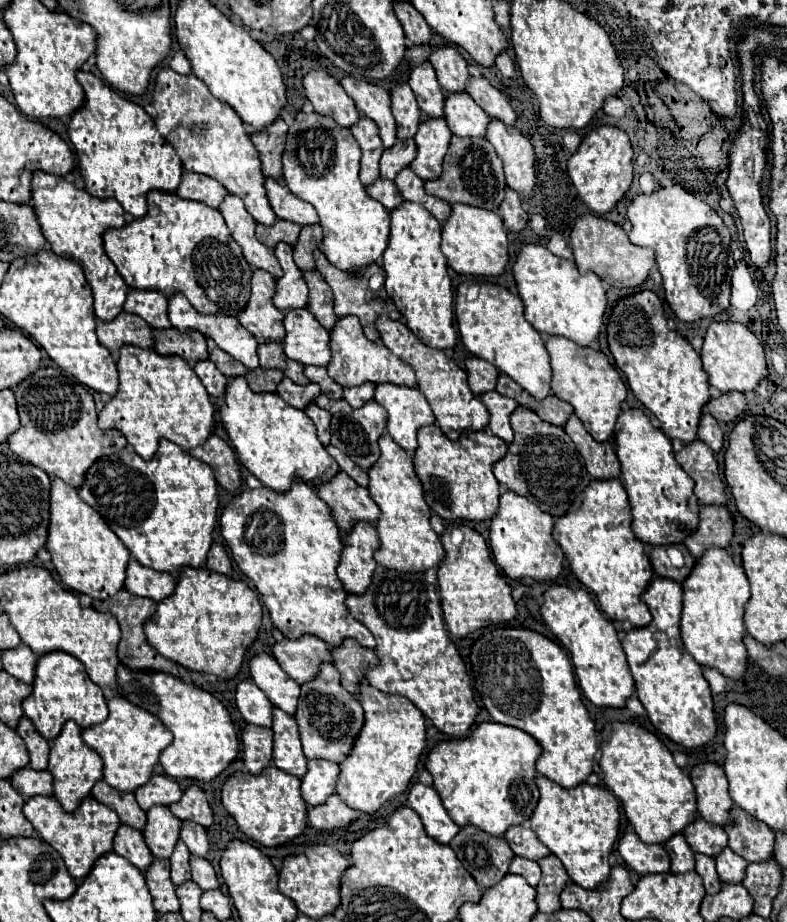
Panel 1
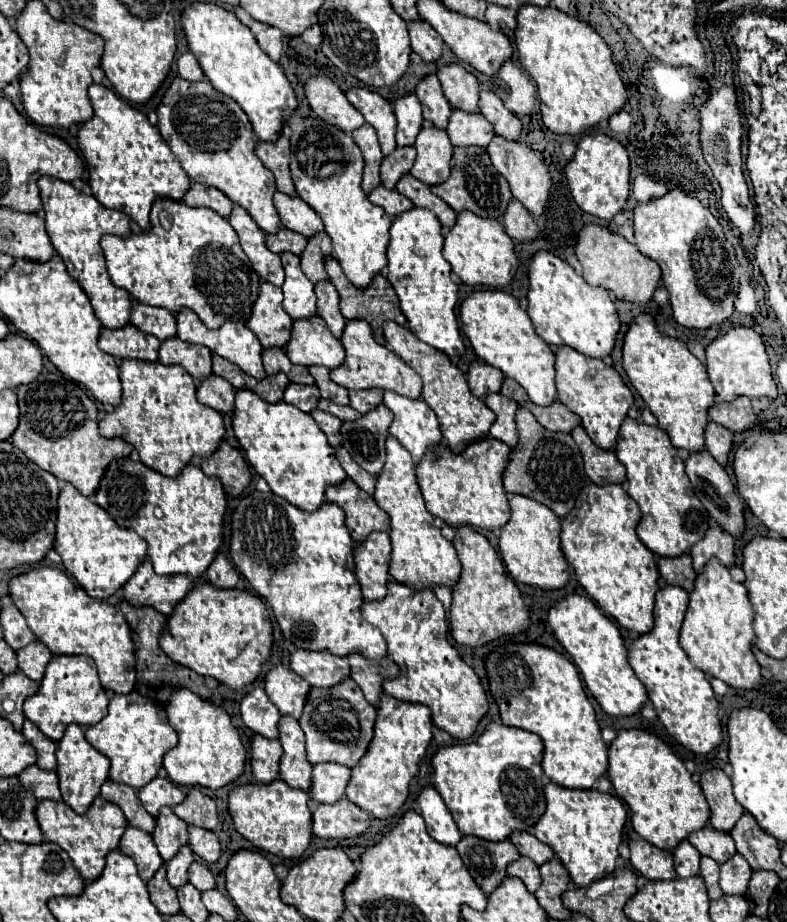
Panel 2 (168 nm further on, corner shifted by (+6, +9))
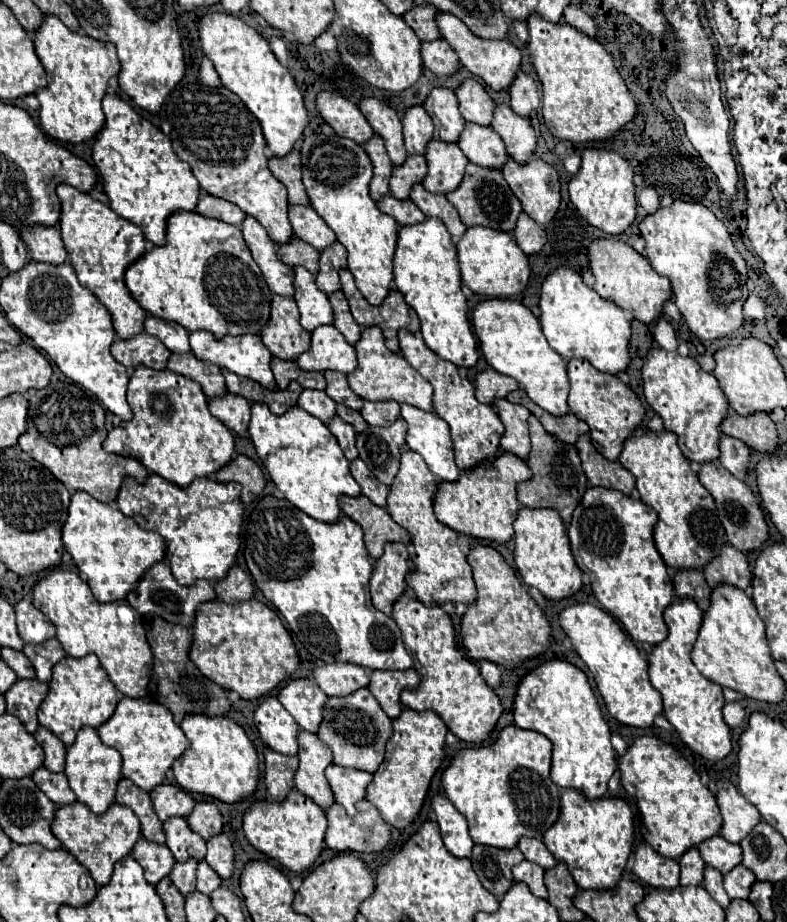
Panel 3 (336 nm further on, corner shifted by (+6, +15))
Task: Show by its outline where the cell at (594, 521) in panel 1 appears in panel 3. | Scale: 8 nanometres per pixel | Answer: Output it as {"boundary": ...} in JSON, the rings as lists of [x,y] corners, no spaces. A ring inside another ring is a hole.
{"boundary":[[[589,487],[573,511],[569,543],[579,569],[589,575],[591,589],[603,609],[611,613],[635,639],[657,645],[665,639],[663,609],[675,599],[671,571],[653,543],[655,509],[615,489]]]}

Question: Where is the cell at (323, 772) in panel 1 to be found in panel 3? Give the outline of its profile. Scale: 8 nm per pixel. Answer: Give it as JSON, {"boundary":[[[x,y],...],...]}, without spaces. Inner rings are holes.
{"boundary":[[[329,765],[325,769],[325,777],[327,777],[329,785],[331,785],[335,801],[339,805],[343,805],[345,811],[353,817],[357,813],[355,803],[365,797],[365,787],[371,781],[371,773]]]}

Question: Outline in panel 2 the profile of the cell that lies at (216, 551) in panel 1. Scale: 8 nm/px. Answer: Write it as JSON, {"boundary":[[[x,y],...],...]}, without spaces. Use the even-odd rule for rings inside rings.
{"boundary":[[[221,553],[209,565],[205,577],[217,589],[235,589],[237,587],[237,581],[239,581],[239,573],[237,573],[235,565],[227,557],[223,557]]]}

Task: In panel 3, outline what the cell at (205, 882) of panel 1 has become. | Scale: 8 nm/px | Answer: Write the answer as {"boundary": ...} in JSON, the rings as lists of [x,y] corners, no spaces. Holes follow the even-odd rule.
{"boundary":[[[201,861],[199,867],[197,867],[197,889],[201,893],[209,895],[219,885],[221,885],[221,877],[213,869],[209,869],[209,865],[205,861]]]}

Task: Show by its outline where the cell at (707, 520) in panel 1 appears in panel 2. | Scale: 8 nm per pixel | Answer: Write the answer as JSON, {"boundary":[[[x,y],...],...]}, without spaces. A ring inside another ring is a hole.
{"boundary":[[[715,525],[707,531],[703,541],[693,545],[689,555],[693,557],[693,567],[697,573],[705,569],[705,563],[711,557],[717,557],[721,565],[731,567],[735,561],[735,539],[729,533],[725,533],[721,527]]]}

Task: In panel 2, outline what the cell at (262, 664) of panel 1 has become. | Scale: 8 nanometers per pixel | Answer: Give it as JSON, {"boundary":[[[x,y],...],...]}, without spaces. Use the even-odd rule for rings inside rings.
{"boundary":[[[273,667],[265,677],[265,691],[269,699],[277,705],[281,715],[289,715],[293,719],[301,717],[305,707],[305,695],[309,695],[311,685],[301,679],[293,669]]]}

